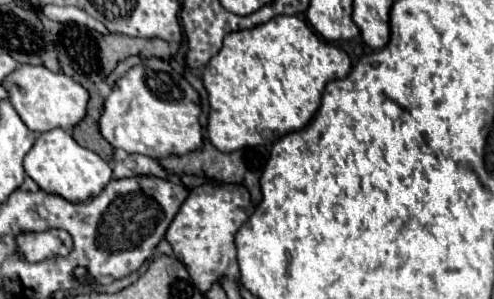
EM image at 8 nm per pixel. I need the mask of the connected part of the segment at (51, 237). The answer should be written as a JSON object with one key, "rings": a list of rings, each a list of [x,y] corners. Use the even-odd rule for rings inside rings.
{"rings":[[[49,229],[43,233],[25,233],[17,237],[17,245],[23,257],[31,263],[43,261],[47,257],[55,257],[55,255],[65,255],[71,249],[71,243],[69,245],[61,243],[61,239],[57,237],[57,229]]]}

